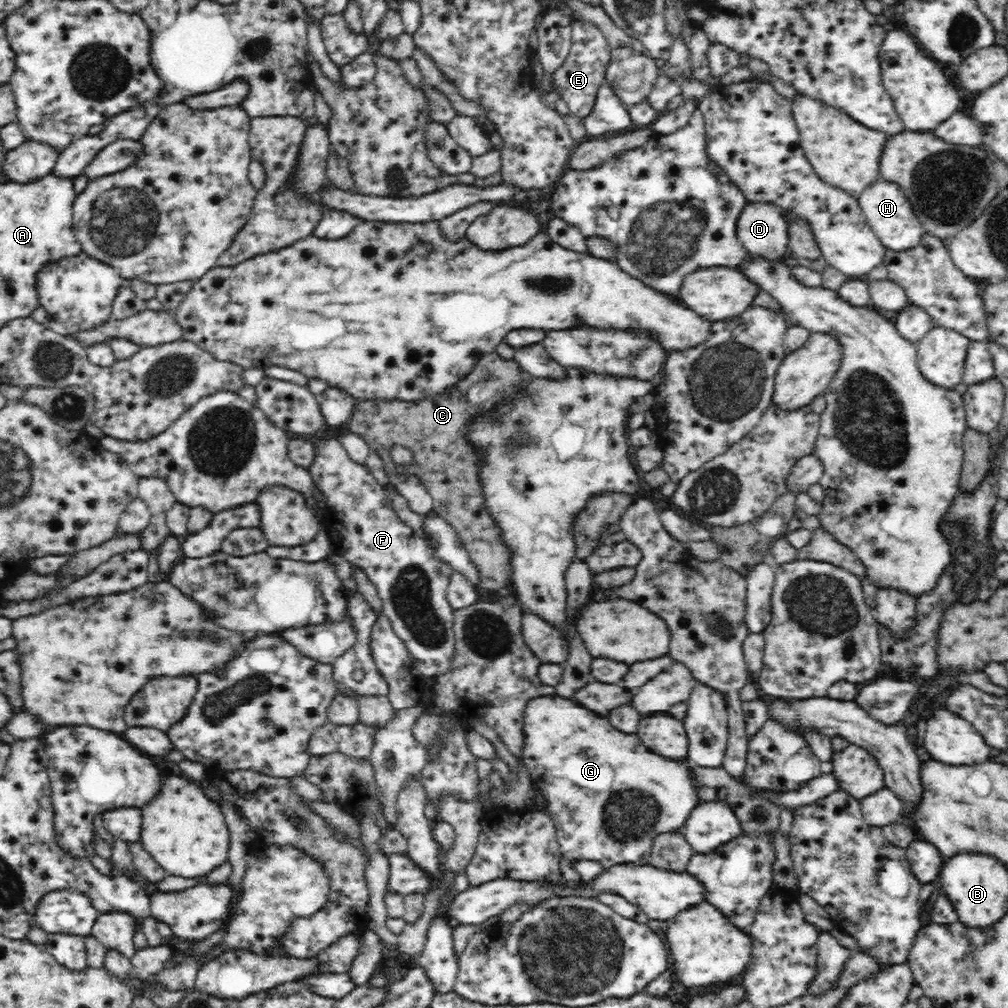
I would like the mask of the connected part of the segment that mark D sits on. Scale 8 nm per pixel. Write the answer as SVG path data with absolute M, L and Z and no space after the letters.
M747 201L737 218L736 236L748 252L772 259L788 256L787 224L777 204Z

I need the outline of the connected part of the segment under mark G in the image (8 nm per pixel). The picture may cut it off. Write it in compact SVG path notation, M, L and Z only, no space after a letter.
M560 696L536 698L528 704L524 716L525 740L521 758L534 784L546 796L546 805L540 809L554 821L563 860L596 861L605 871L620 864L648 865L657 836L680 832L694 807L702 803L693 764L688 758L670 760L670 757L646 750L636 734L616 730L608 718L574 706Z

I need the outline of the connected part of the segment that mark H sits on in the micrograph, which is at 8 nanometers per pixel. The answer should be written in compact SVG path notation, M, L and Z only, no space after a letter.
M884 179L874 181L862 191L857 201L862 209L862 214L866 216L867 223L886 248L898 251L914 248L925 233L908 197L902 187L894 181Z

